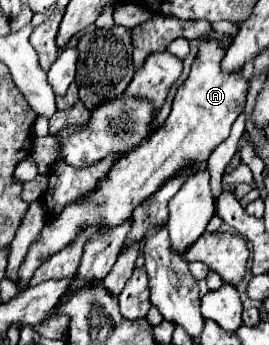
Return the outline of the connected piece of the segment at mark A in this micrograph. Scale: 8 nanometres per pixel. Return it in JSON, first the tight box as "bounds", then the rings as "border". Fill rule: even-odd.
{"bounds":[21,41,247,287],"border":[[[201,41],[199,55],[193,61],[189,79],[179,87],[171,113],[163,127],[157,127],[139,147],[125,153],[111,169],[109,179],[105,179],[91,197],[85,201],[71,203],[63,209],[63,213],[49,221],[43,231],[39,233],[35,245],[31,245],[31,253],[27,253],[27,261],[21,265],[21,285],[27,287],[33,271],[39,263],[57,253],[59,249],[67,247],[83,225],[101,225],[101,227],[115,227],[121,225],[125,219],[131,217],[133,209],[147,199],[167,177],[173,177],[179,169],[187,165],[201,163],[209,157],[209,153],[229,137],[231,125],[235,123],[237,115],[243,111],[245,95],[247,95],[247,79],[241,73],[223,73],[219,69],[219,61],[227,51],[225,43],[217,41]]]}

